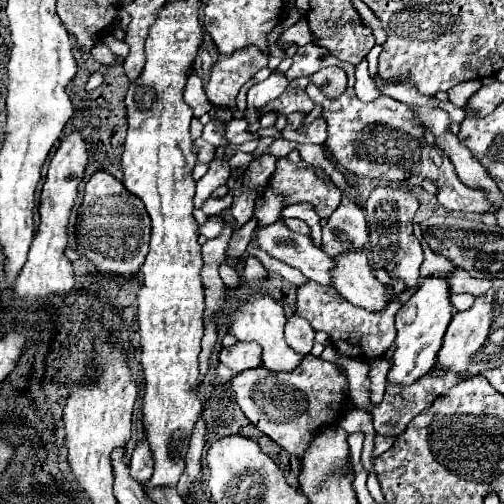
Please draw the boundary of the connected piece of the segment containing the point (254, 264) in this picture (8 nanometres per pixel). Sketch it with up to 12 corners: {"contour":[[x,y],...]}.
{"contour":[[248,256],[244,278],[248,286],[252,280],[268,276],[264,268],[254,256]]}

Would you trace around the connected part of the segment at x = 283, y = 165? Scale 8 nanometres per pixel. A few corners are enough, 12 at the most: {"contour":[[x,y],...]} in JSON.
{"contour":[[278,160],[270,184],[286,204],[328,218],[340,202],[330,178]]}

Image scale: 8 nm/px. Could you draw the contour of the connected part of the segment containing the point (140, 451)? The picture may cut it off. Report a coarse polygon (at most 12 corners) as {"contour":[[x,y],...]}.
{"contour":[[146,442],[136,446],[130,460],[130,476],[144,484],[150,478],[152,462]]}

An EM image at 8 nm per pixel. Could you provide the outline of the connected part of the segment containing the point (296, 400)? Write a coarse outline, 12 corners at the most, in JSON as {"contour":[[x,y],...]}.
{"contour":[[311,354],[232,378],[246,418],[296,458],[344,418],[346,372]]}

